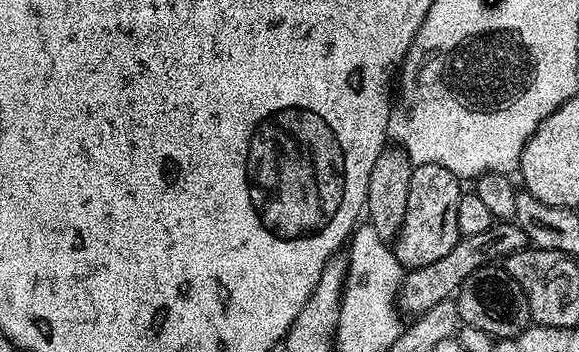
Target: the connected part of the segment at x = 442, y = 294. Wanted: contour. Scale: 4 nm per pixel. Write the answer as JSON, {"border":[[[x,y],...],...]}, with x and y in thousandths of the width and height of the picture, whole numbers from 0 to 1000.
{"border":[[[855,631],[841,653],[827,665],[798,670],[767,733],[743,744],[737,756],[705,764],[693,790],[689,875],[694,889],[708,886],[718,903],[727,889],[744,881],[758,858],[788,844],[791,818],[820,767],[839,759],[846,747],[845,727],[870,733],[886,716],[900,716],[915,702],[914,679],[903,651],[889,631]]]}

